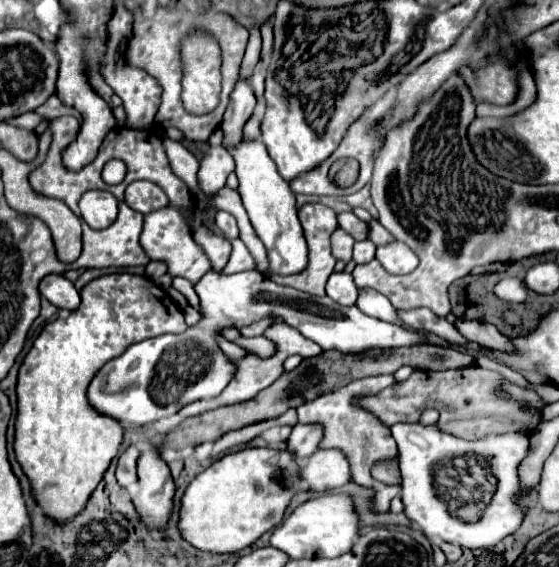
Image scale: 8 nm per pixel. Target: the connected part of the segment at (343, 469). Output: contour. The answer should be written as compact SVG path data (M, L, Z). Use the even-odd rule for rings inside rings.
M319 449L301 469L307 489L329 491L351 481L351 465L341 449Z

